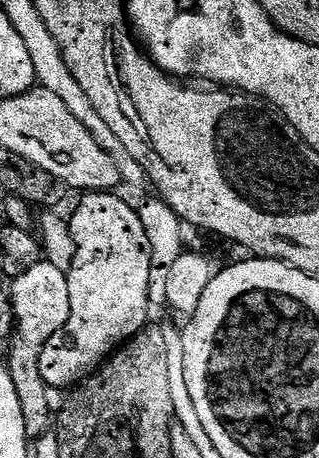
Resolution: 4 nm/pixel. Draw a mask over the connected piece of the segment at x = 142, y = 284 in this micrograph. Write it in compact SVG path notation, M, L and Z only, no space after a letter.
M86 192L81 195L74 215L69 215L68 223L72 240L75 241L75 260L69 271L68 280L68 320L56 336L52 336L40 347L40 376L44 376L47 386L69 391L83 383L119 346L135 338L148 324L146 313L152 307L148 300L150 254L148 237L140 222L137 209L129 206L114 192Z

